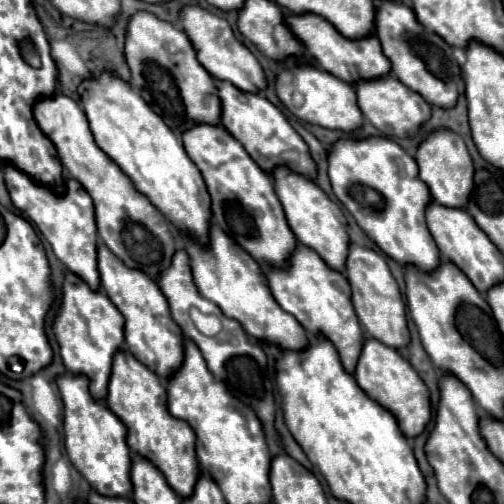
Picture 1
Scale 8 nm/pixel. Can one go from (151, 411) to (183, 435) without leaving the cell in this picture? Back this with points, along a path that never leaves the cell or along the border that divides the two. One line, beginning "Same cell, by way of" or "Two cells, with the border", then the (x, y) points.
Same cell, by way of (169, 423)

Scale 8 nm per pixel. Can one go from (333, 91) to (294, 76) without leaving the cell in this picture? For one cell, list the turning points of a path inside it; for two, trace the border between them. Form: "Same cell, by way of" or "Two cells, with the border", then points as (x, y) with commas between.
Same cell, by way of (331, 82)

